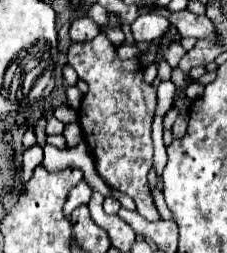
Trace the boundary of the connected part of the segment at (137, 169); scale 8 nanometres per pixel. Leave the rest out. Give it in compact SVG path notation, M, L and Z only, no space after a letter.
M97 34L89 42L71 44L67 50L67 64L89 84L89 92L79 108L79 124L95 158L99 176L117 190L129 194L145 220L157 222L159 212L147 182L147 174L153 166L151 124L155 116L155 86L143 82L143 66L137 60L121 60L117 56L115 46L105 34Z

